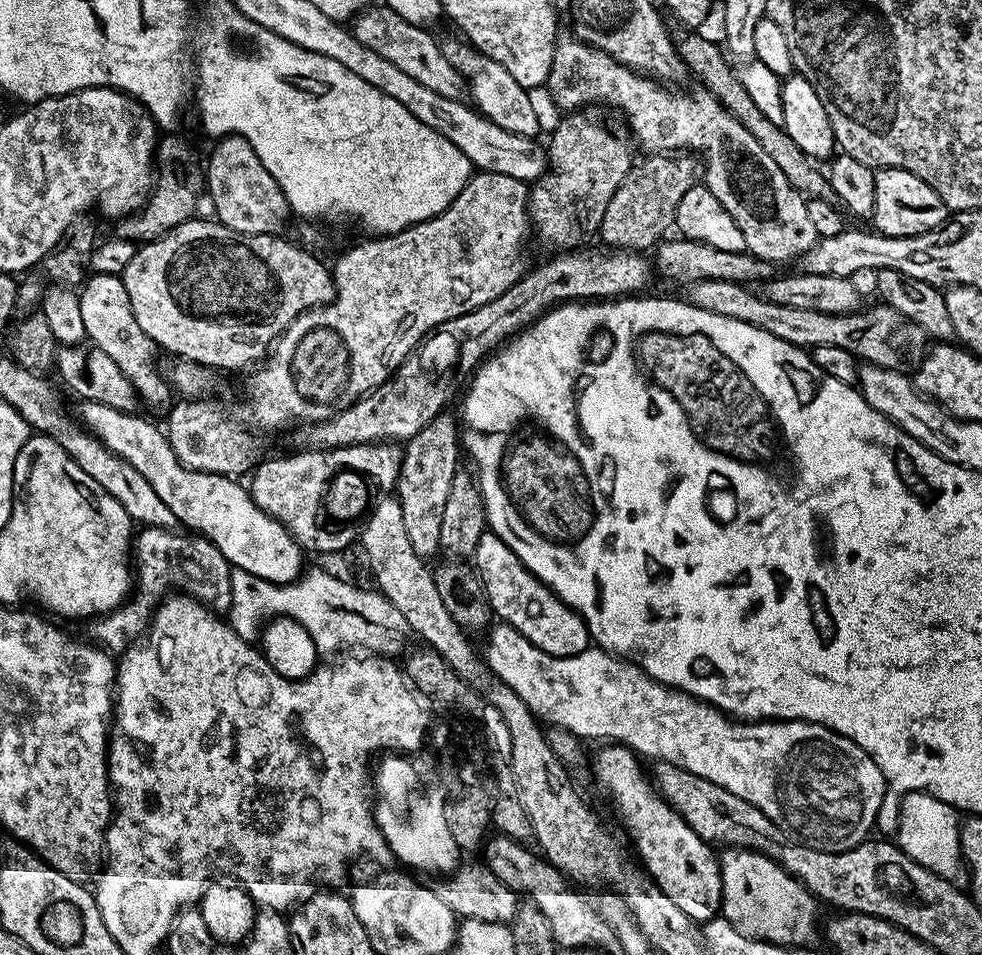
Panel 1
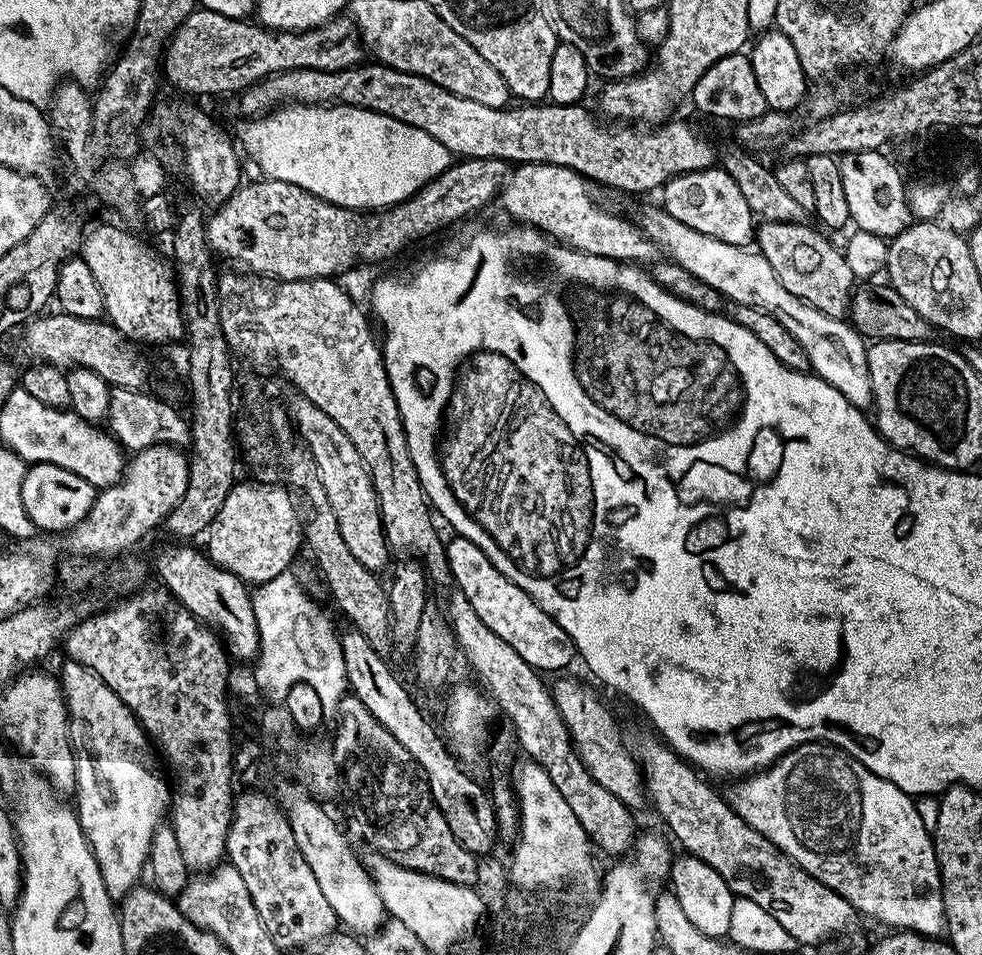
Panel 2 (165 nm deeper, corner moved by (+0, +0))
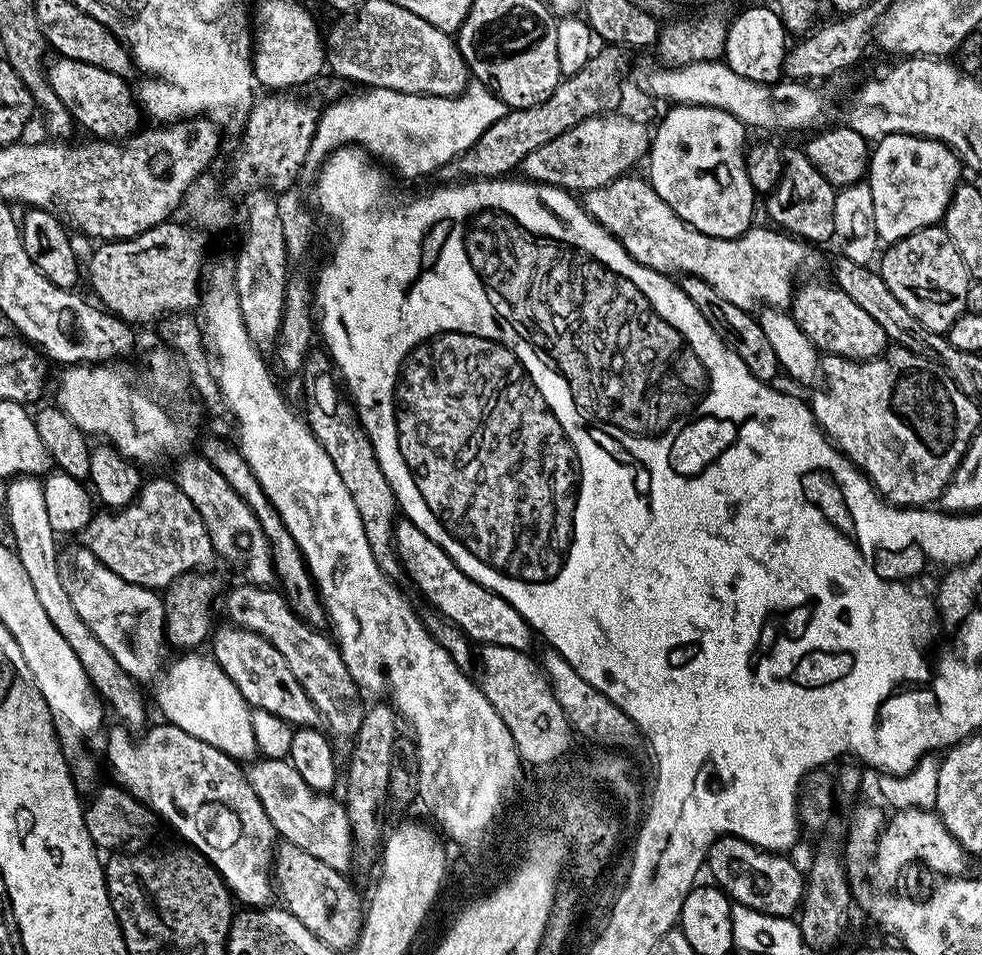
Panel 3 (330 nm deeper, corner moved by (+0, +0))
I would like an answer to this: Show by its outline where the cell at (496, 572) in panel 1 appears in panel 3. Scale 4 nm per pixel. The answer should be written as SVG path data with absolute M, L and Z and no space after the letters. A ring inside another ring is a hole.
M406 518L401 519L394 529L394 543L396 554L400 558L403 571L408 572L410 579L416 583L416 588L433 604L435 611L450 624L455 624L469 641L477 642L481 645L497 644L498 646L510 646L519 652L531 649L534 633L528 627L528 623L498 594L494 594L486 586L474 582L422 530L418 530Z

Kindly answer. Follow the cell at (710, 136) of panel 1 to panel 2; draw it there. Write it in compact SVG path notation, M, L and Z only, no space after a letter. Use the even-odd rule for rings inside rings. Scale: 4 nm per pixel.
M763 222L755 229L754 244L766 262L774 266L778 282L810 306L822 310L827 316L843 317L854 291L854 277L839 247L835 248L826 237L808 228L807 223Z

